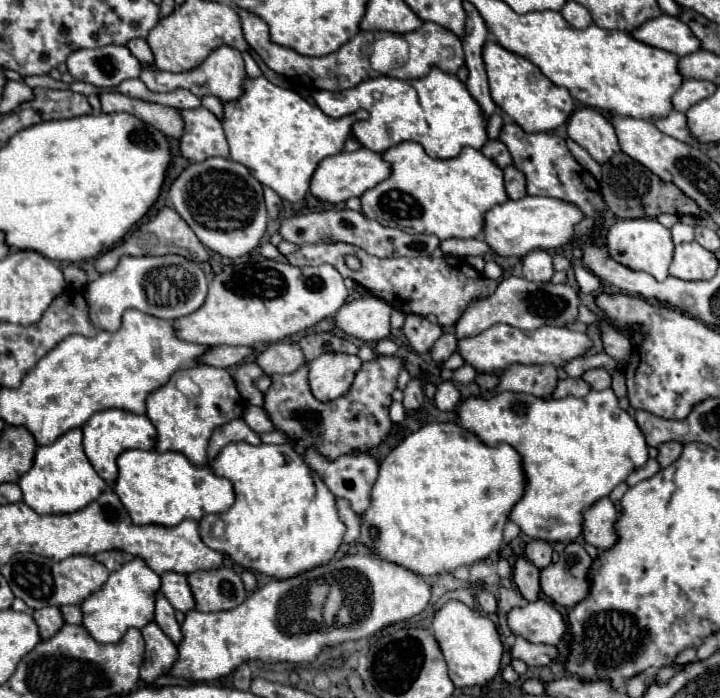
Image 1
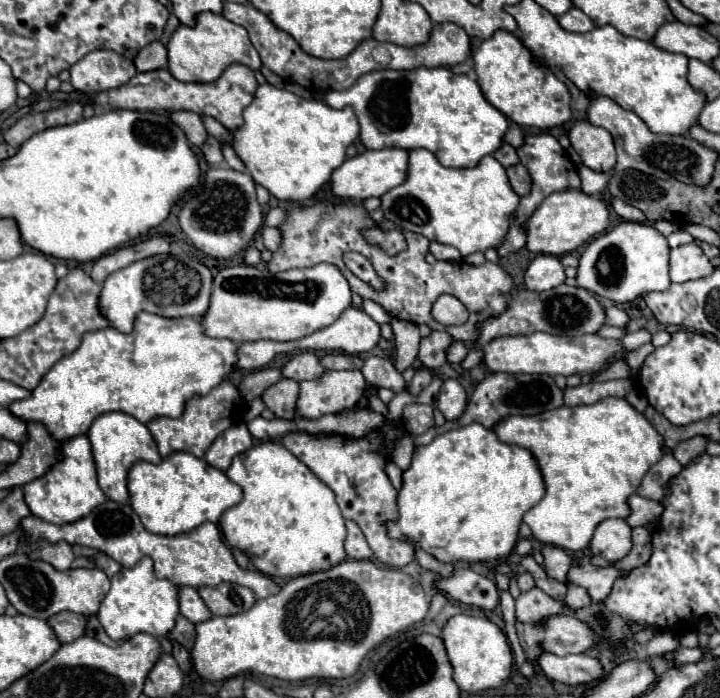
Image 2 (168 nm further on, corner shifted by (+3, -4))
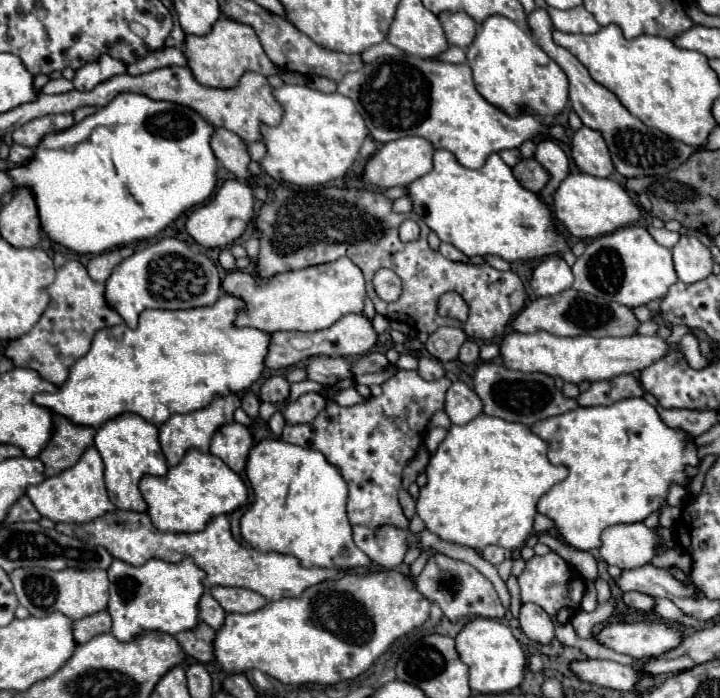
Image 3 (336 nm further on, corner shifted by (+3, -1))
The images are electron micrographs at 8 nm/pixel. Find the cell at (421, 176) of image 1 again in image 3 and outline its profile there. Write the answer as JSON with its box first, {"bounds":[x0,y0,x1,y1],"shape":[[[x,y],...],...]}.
{"bounds":[406,150,576,266],"shape":[[[436,150],[432,162],[434,168],[414,180],[406,194],[412,200],[412,212],[436,232],[440,242],[454,244],[468,258],[494,254],[512,262],[562,250],[570,266],[576,262],[566,240],[556,232],[550,208],[538,194],[518,184],[512,168],[498,154],[492,154],[480,170],[460,166],[448,150]]]}

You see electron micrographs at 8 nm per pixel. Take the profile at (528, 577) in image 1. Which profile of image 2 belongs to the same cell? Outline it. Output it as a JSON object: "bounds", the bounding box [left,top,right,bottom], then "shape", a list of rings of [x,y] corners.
{"bounds":[516,589,564,625],"shape":[[[530,589],[526,593],[522,593],[516,599],[516,617],[522,623],[530,623],[530,625],[544,625],[544,621],[552,615],[564,613],[564,603],[552,599],[550,595],[546,595],[542,589]]]}

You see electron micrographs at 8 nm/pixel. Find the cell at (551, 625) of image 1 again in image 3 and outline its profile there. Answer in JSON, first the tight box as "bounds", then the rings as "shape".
{"bounds":[594,620,682,660],"shape":[[[646,620],[632,624],[606,624],[594,636],[594,640],[614,652],[628,654],[638,660],[648,660],[676,648],[682,642],[682,636],[662,622]]]}

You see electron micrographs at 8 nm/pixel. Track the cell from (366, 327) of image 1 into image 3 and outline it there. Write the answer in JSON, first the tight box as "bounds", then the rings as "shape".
{"bounds":[266,314,378,370],"shape":[[[346,314],[336,324],[332,324],[326,330],[318,332],[274,332],[270,336],[268,354],[266,354],[266,366],[272,370],[286,370],[288,366],[310,358],[310,356],[362,356],[366,354],[378,340],[378,334],[372,326],[372,322],[364,314]]]}

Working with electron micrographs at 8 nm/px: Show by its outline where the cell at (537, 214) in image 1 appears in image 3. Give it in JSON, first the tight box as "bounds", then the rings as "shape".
{"bounds":[554,172,640,240],"shape":[[[572,172],[554,192],[554,216],[558,222],[566,226],[566,232],[580,240],[592,240],[604,234],[618,230],[620,226],[628,226],[640,218],[640,206],[632,202],[628,190],[610,180],[596,178],[582,172]]]}

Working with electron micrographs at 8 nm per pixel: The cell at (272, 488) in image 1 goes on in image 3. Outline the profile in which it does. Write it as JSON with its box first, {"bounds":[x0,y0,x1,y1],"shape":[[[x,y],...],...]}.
{"bounds":[240,438,370,568],"shape":[[[264,438],[252,446],[246,458],[246,478],[254,492],[254,502],[240,516],[242,538],[258,552],[278,552],[298,558],[304,568],[358,568],[370,566],[370,558],[356,548],[352,540],[352,526],[346,518],[346,496],[348,488],[336,466],[328,464],[326,458],[310,448],[288,444],[284,440]]]}

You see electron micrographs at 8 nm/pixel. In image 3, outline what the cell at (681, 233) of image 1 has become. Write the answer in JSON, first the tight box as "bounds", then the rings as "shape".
{"bounds":[650,228,680,248],"shape":[[[664,228],[662,230],[650,230],[650,234],[656,238],[656,242],[660,242],[666,248],[672,248],[680,238],[680,232],[670,232],[670,230],[664,230]]]}

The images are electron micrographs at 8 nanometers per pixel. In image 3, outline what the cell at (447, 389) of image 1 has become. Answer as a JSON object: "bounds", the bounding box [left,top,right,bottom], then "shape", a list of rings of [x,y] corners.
{"bounds":[444,380,482,424],"shape":[[[456,380],[446,392],[444,412],[448,414],[452,424],[468,424],[482,412],[480,398],[476,398],[476,392],[470,390],[464,382]]]}

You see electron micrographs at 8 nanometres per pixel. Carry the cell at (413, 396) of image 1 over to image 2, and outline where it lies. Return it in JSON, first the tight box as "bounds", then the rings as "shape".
{"bounds":[408,369,432,395],"shape":[[[420,369],[420,371],[416,371],[414,379],[410,381],[408,391],[410,391],[412,395],[418,395],[426,385],[430,385],[430,381],[432,381],[432,373],[430,373],[428,369]]]}

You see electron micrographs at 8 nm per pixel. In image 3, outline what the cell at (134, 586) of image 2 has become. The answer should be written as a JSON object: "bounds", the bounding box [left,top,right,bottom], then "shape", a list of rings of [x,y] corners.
{"bounds":[108,556,204,640],"shape":[[[190,556],[180,562],[164,562],[160,558],[150,558],[142,566],[132,566],[122,560],[114,560],[108,568],[110,578],[110,600],[108,614],[112,616],[112,634],[118,640],[130,640],[142,630],[160,630],[166,634],[178,634],[190,630],[198,622],[198,600],[204,592],[202,578],[204,572],[194,566]]]}

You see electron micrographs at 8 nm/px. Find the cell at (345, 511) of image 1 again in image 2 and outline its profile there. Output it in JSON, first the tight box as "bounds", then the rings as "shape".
{"bounds":[346,521,374,561],"shape":[[[346,521],[348,527],[348,537],[346,537],[346,553],[350,559],[370,559],[374,561],[374,553],[366,543],[364,533],[360,531],[360,527],[354,521]]]}

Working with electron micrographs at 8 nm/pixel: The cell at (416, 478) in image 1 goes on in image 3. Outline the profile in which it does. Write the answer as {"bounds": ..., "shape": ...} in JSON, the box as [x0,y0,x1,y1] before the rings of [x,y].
{"bounds":[416,414,568,550],"shape":[[[480,414],[464,426],[452,424],[448,436],[430,456],[426,466],[428,482],[424,488],[420,488],[416,498],[416,514],[424,520],[428,532],[440,536],[446,542],[474,550],[482,550],[488,544],[516,550],[524,546],[526,538],[532,534],[538,498],[566,476],[568,470],[564,466],[550,464],[546,458],[546,442],[532,434],[528,426],[516,426],[512,422],[504,422],[502,418]]]}

